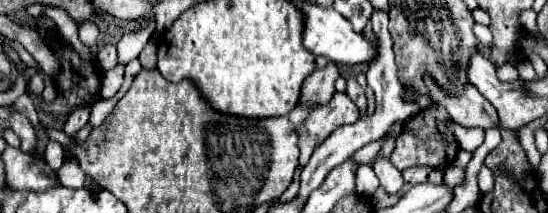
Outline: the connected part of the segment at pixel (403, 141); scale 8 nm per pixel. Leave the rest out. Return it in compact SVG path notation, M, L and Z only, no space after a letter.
M433 104L431 108L421 110L417 116L409 118L403 124L403 132L397 138L397 146L389 156L393 166L397 170L407 170L411 166L431 166L431 168L449 166L453 162L459 146L457 146L453 132L445 126L445 118L447 118L447 110L439 104Z

